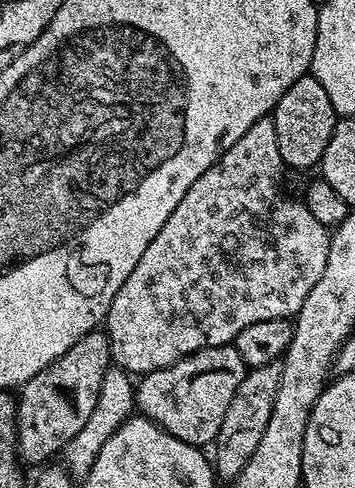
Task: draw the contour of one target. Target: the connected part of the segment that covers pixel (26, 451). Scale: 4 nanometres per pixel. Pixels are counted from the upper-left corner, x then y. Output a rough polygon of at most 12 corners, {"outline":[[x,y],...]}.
{"outline":[[87,334],[20,386],[17,455],[52,462],[87,423],[111,367]]}

